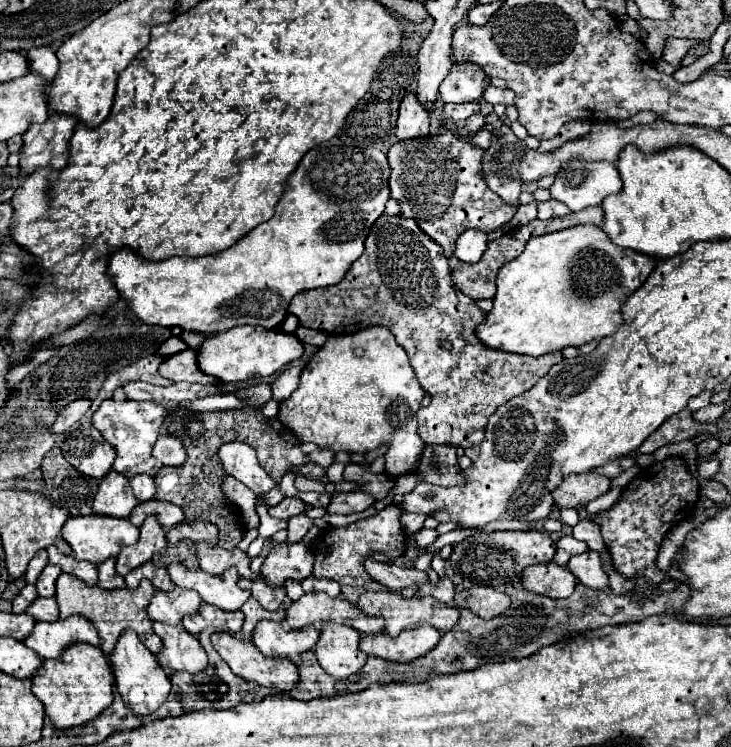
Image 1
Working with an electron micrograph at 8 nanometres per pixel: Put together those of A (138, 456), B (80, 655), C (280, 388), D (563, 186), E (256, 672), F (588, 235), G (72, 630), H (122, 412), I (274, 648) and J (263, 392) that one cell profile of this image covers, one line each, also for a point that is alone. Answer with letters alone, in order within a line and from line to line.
A H
B
C
D
E
F
G
I
J

